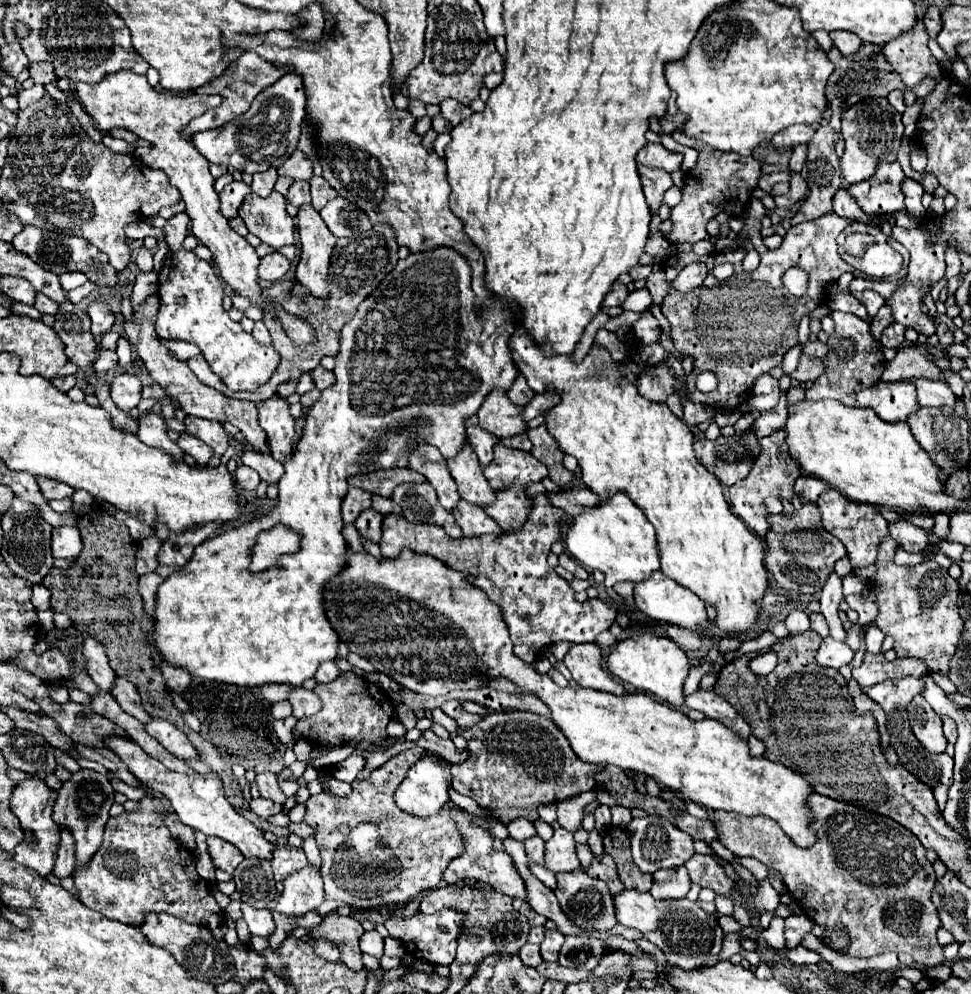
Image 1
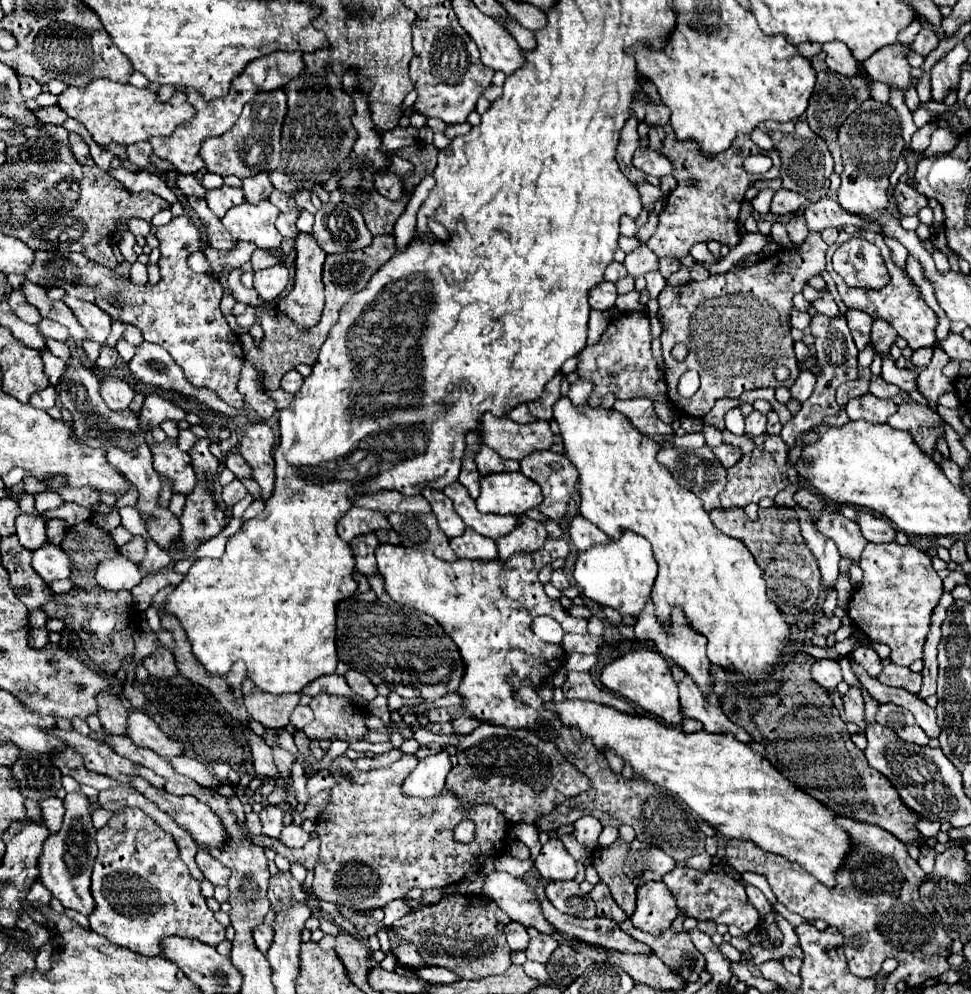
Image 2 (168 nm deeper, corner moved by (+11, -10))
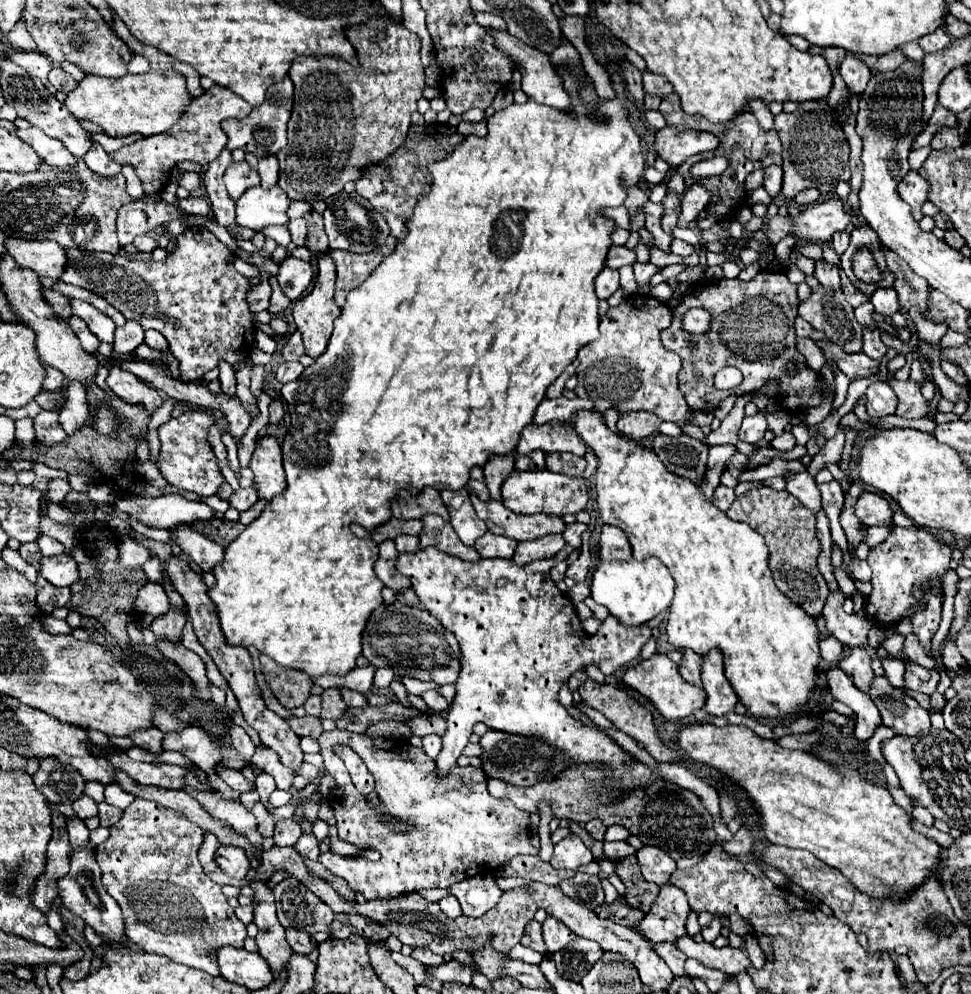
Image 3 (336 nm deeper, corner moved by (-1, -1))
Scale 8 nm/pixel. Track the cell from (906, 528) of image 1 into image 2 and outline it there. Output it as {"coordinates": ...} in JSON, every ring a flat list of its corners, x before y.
{"coordinates":[[858,510,856,522,858,522,858,526,860,526,860,530,868,542,876,542,876,544,894,542,896,530,894,530,890,520,880,518,876,514,870,514,868,510]]}

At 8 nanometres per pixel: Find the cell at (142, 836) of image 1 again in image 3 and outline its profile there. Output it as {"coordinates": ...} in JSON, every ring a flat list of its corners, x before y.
{"coordinates":[[136,797,124,811,122,819,110,827,110,837,96,847,96,855,102,867,102,883,108,895,120,905,124,915,124,935,132,939,140,949,158,953,184,963,188,967,212,971,220,975,216,957,212,951,222,945,242,947,246,939,246,925,234,915,228,905,222,887,216,885,202,869,196,851,202,843,202,829,186,815,166,809,154,801]]}

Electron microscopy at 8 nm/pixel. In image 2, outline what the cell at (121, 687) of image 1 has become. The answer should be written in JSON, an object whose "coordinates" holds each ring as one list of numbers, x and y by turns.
{"coordinates":[[130,712,128,736,140,748,150,748,156,754,160,754,162,758,174,758,174,756,184,754,184,746,178,740,166,736,152,718,148,718,146,714,140,714,140,712]]}

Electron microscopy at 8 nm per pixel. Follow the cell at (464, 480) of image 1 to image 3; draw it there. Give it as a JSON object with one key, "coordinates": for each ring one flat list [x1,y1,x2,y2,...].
{"coordinates":[[470,493,470,501,476,509,476,515,496,535,506,535,516,541,530,541,548,533,564,531,564,521,556,515,516,515,500,501,480,501,474,493]]}

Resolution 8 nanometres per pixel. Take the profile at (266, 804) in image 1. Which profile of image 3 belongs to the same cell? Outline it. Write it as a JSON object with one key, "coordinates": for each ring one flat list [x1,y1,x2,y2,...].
{"coordinates":[[256,803,252,807,252,813,258,821,258,831,264,835,264,837,272,837,272,831,274,831,274,819,272,815,268,813,268,809,262,805,262,803]]}

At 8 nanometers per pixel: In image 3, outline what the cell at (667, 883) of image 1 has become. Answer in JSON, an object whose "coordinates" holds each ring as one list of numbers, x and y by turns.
{"coordinates":[[664,883,658,891,656,901,652,903,646,917,640,921,640,931,654,943,674,941,686,935,686,917,690,913,688,897,672,883]]}

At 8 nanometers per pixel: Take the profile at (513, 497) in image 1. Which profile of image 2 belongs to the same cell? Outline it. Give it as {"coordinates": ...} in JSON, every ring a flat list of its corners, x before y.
{"coordinates":[[520,516,518,528,508,536,502,536,500,540,496,540,498,552,500,552,498,560,510,560,510,556,516,552,536,552,544,546,546,538,548,538,548,532,544,524,530,520,526,516]]}

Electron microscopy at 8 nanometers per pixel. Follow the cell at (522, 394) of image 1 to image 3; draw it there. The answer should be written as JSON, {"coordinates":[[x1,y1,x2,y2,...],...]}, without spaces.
{"coordinates":[[566,397,544,399,534,413,534,423,542,425,548,421,570,421,576,411,593,407,593,401,590,399,566,399]]}

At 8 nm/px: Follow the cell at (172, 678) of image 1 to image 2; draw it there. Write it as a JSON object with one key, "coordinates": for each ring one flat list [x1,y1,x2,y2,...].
{"coordinates":[[158,646,156,652,146,656,142,664,146,666,150,676,154,676,154,678,170,678,170,676,174,676,178,672,172,652,168,648,164,648,164,646]]}

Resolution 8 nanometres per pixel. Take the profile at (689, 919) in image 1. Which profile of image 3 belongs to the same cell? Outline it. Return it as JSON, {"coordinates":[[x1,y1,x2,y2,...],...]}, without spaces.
{"coordinates":[[684,935,680,939,674,941,674,945,692,959,698,959,702,965,710,967,710,969,720,969,728,975,738,975,740,971,746,971,750,967,750,959,746,955,746,951,742,949,734,949,734,947,714,947,712,943,706,941,694,941,690,935]]}

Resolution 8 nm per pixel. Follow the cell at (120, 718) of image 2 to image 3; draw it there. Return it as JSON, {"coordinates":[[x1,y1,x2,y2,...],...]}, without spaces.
{"coordinates":[[144,727,144,729,134,731,130,735,130,739,132,739,134,745,140,745,140,747,150,749,150,751,162,751,160,737,164,737,164,733,160,729,156,729,156,727]]}

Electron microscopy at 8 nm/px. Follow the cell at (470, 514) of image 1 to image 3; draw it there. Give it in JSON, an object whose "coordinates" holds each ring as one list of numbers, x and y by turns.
{"coordinates":[[486,531,480,539,476,539,474,543,474,549,482,555,482,557,504,557,504,559,510,559,514,555,514,549,516,549,518,541,516,539,508,539,508,537,500,537,500,535,494,535,490,531]]}

